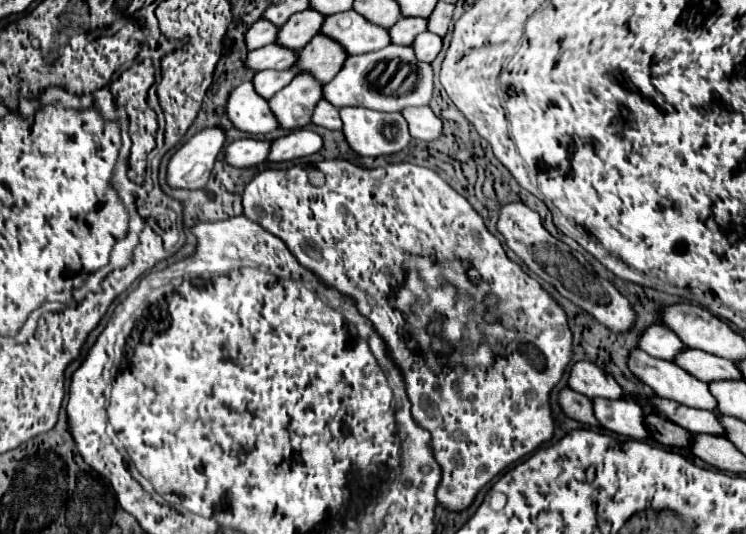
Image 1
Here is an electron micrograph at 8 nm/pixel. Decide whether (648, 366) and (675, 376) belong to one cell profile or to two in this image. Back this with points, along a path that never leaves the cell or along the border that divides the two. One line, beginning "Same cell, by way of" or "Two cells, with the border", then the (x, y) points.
Same cell, by way of (660, 375)

